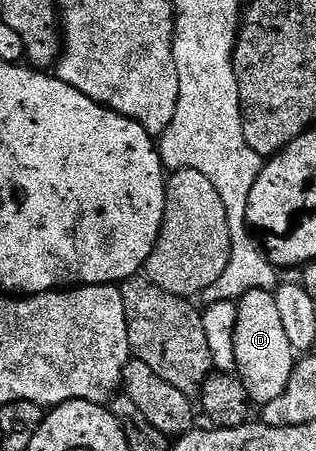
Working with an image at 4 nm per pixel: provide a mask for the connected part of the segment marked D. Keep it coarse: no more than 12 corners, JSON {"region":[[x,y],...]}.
{"region":[[276,299],[236,303],[236,376],[251,402],[276,399],[296,364]]}

